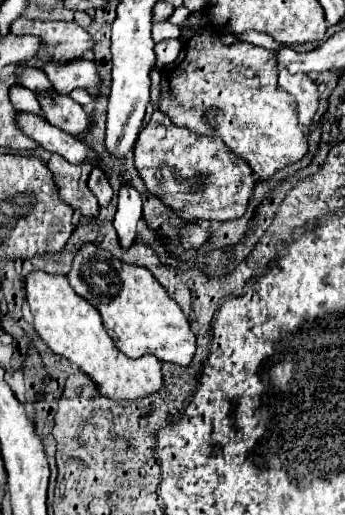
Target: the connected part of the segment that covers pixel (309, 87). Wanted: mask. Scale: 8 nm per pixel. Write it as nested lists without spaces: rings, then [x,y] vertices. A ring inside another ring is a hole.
[[[282,70],[278,84],[282,90],[290,92],[296,98],[298,104],[298,118],[306,132],[310,132],[312,118],[318,110],[318,88],[306,74],[288,74],[288,70]]]

